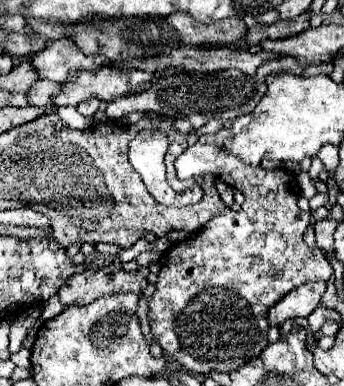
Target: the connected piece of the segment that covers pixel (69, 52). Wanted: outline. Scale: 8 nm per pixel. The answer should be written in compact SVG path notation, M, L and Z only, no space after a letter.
M49 40L47 46L29 58L31 66L39 72L41 80L65 82L69 74L77 70L97 70L105 58L103 56L85 56L75 48L73 40Z

